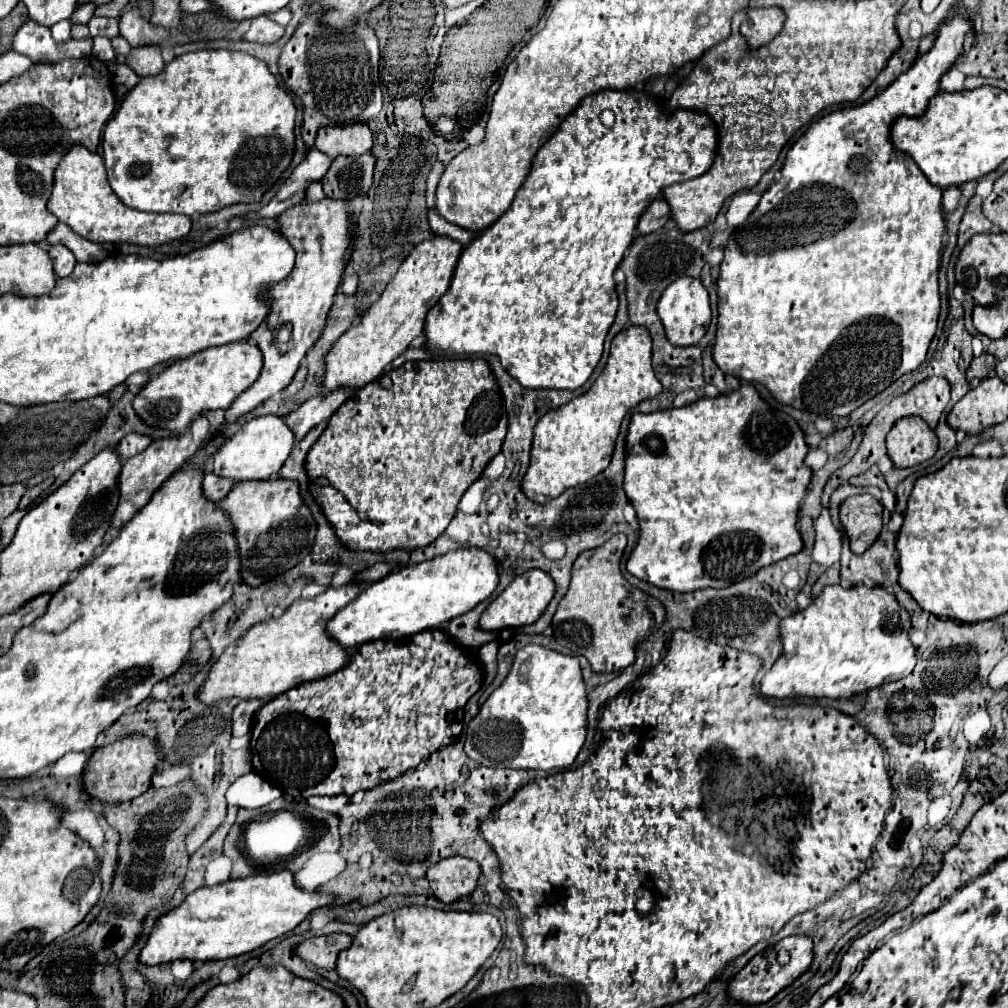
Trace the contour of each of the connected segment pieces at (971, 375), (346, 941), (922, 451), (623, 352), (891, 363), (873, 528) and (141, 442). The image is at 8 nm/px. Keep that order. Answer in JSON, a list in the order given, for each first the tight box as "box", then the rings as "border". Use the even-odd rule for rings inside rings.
[{"box":[968,353,994,381],"border":[[[984,353],[984,355],[980,355],[980,357],[976,357],[974,359],[974,363],[970,365],[970,369],[968,369],[968,381],[972,381],[972,379],[986,379],[986,377],[990,377],[992,375],[992,371],[994,371],[994,357],[990,355],[990,353]]]},{"box":[296,933,352,971],"border":[[[332,933],[332,935],[322,935],[322,937],[312,937],[312,939],[306,939],[304,943],[298,945],[296,953],[320,967],[320,969],[328,969],[332,971],[336,961],[338,961],[338,953],[342,949],[348,949],[352,945],[352,937],[350,935],[344,935],[344,933]]]},{"box":[886,417,938,469],"border":[[[904,417],[890,429],[886,447],[894,465],[906,469],[930,459],[938,449],[938,439],[920,417]]]},{"box":[522,325,662,503],"border":[[[630,325],[612,339],[608,363],[594,385],[580,397],[540,417],[534,427],[530,467],[522,483],[524,493],[536,503],[548,503],[566,489],[586,483],[604,471],[610,465],[626,413],[638,403],[656,397],[660,391],[662,383],[652,369],[652,337],[646,327]]]},{"box":[712,5,972,417],"border":[[[954,5],[952,9],[954,17],[946,19],[938,27],[932,47],[926,53],[922,53],[914,61],[914,65],[910,65],[910,69],[902,73],[902,77],[898,77],[898,81],[892,81],[874,99],[856,107],[844,107],[832,111],[810,125],[810,129],[788,149],[780,181],[772,183],[772,187],[762,195],[758,207],[748,217],[748,221],[742,227],[738,227],[736,233],[732,233],[728,239],[718,279],[718,331],[716,331],[712,357],[724,373],[750,383],[766,385],[776,397],[776,401],[784,405],[792,405],[796,409],[822,417],[842,417],[858,409],[862,403],[866,403],[880,391],[884,391],[892,381],[896,381],[904,373],[918,369],[926,359],[930,341],[936,333],[936,323],[940,313],[938,267],[940,267],[942,235],[946,231],[946,219],[942,211],[942,189],[934,187],[906,153],[900,153],[892,147],[890,129],[894,121],[902,115],[920,117],[926,111],[928,101],[940,91],[940,79],[954,67],[956,59],[962,57],[966,35],[972,31],[972,19],[968,17],[966,7]]]},{"box":[840,495,882,555],"border":[[[872,495],[848,497],[840,505],[840,523],[850,541],[850,549],[862,555],[882,531],[882,505]]]},{"box":[118,433,152,461],"border":[[[128,433],[120,443],[118,443],[118,455],[122,461],[138,455],[152,443],[152,437],[140,435],[140,433]]]}]

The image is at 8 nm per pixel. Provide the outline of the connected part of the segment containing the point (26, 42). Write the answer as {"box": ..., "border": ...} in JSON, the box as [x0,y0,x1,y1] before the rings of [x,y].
{"box":[12,19,93,63],"border":[[[28,19],[14,37],[12,51],[18,51],[32,59],[32,63],[58,63],[62,59],[81,59],[92,55],[93,38],[77,40],[72,37],[66,43],[56,43],[48,27]]]}

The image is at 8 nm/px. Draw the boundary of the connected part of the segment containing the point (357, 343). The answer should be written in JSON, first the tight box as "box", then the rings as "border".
{"box":[322,235,462,393],"border":[[[440,235],[422,241],[414,247],[414,251],[404,259],[380,299],[362,315],[358,325],[352,325],[334,343],[334,347],[326,355],[326,375],[322,383],[322,393],[330,393],[342,385],[352,389],[364,387],[366,383],[378,379],[384,373],[386,365],[408,349],[410,341],[424,331],[426,313],[446,293],[462,249],[462,243]]]}

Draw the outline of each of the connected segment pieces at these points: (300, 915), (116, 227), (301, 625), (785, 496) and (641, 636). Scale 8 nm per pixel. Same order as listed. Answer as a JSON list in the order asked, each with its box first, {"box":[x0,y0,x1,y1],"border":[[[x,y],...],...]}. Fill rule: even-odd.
[{"box":[140,869,336,965],"border":[[[290,869],[264,871],[246,879],[230,879],[214,887],[200,887],[190,893],[180,907],[158,919],[140,953],[140,961],[158,965],[176,959],[212,961],[238,957],[294,931],[312,911],[332,905],[334,901],[336,895],[322,891],[306,893],[300,889]]]},{"box":[48,145,192,247],"border":[[[74,145],[60,161],[54,173],[54,189],[48,201],[48,211],[62,223],[70,225],[74,233],[96,243],[134,243],[144,247],[156,247],[180,237],[186,237],[192,229],[192,219],[174,213],[144,213],[126,207],[110,189],[104,161],[98,153],[90,153],[82,145]]]},{"box":[198,583,362,705],"border":[[[346,583],[342,587],[328,587],[314,599],[294,601],[280,617],[272,617],[248,629],[248,633],[230,643],[220,655],[218,663],[212,665],[206,683],[202,685],[198,697],[200,701],[212,705],[220,699],[272,699],[288,689],[304,683],[328,677],[348,663],[348,649],[338,645],[326,633],[326,621],[338,613],[346,603],[350,603],[362,585]],[[262,667],[262,669],[260,669]]]},{"box":[624,385,812,593],"border":[[[744,385],[734,393],[728,395],[718,395],[718,397],[702,397],[686,407],[670,407],[666,411],[654,411],[648,415],[636,413],[632,415],[630,427],[628,427],[628,439],[626,439],[626,475],[624,475],[624,489],[634,505],[638,519],[640,519],[640,539],[636,549],[632,551],[626,569],[642,579],[648,581],[656,587],[686,593],[686,591],[696,591],[696,589],[706,589],[706,587],[730,587],[732,583],[744,581],[746,577],[752,577],[758,569],[768,567],[780,559],[786,559],[798,551],[802,551],[802,537],[798,531],[798,511],[800,503],[812,483],[812,469],[804,463],[804,457],[808,453],[808,443],[806,435],[792,419],[790,415],[780,415],[770,409],[770,405],[758,395],[758,391],[752,385]]]},{"box":[552,533,666,673],"border":[[[616,533],[604,545],[582,551],[572,567],[570,589],[552,619],[554,639],[574,653],[584,655],[596,673],[622,671],[630,667],[634,663],[638,643],[646,641],[646,637],[656,633],[666,621],[664,605],[656,597],[632,587],[622,577],[620,559],[624,549],[626,535]]]}]

